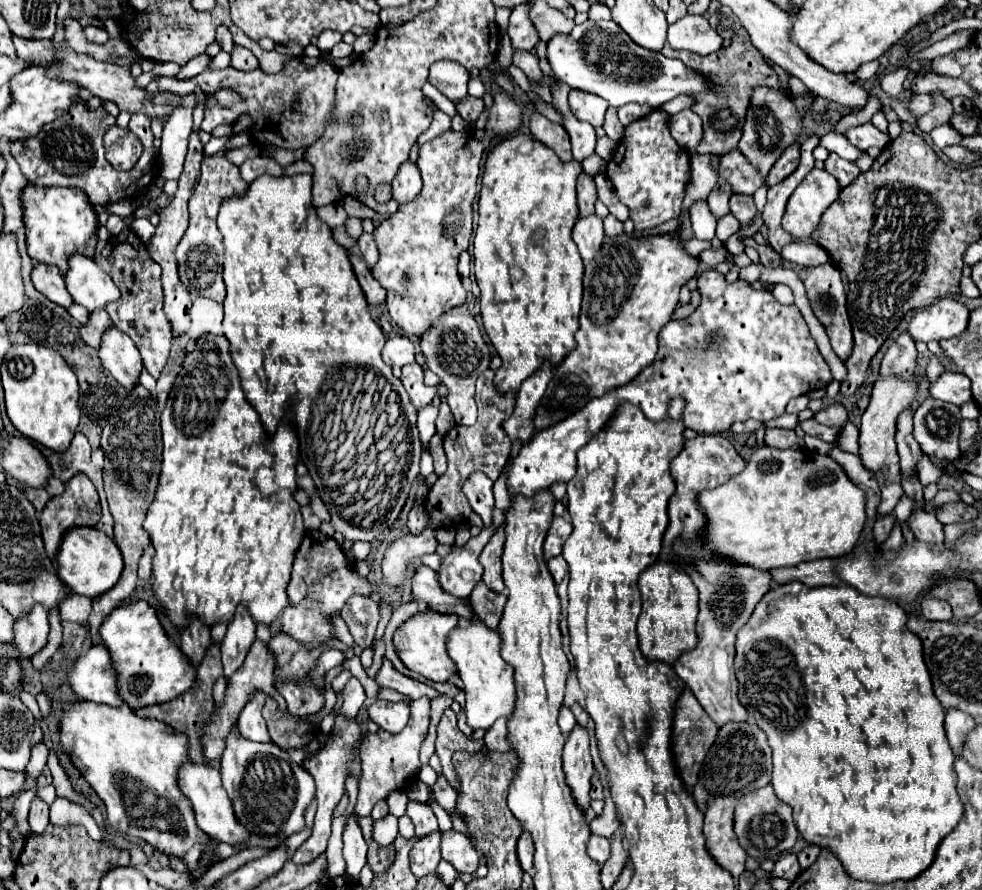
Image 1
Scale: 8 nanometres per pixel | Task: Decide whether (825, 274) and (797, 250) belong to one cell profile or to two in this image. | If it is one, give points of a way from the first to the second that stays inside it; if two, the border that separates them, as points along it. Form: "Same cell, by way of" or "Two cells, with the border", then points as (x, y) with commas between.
Two cells, with the border (783, 260), (792, 262), (793, 264), (803, 267), (817, 267), (831, 262)

